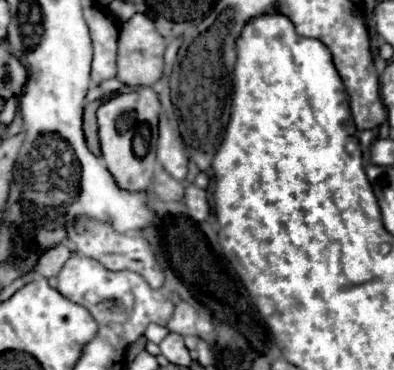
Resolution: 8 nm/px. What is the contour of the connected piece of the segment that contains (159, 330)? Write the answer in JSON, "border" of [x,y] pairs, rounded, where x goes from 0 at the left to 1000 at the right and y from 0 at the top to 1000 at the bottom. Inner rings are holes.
{"border":[[[376,878],[376,889],[371,889],[371,900],[365,900],[365,911],[376,916],[376,922],[386,922],[386,927],[406,927],[406,916],[416,916],[416,905],[426,905],[431,895],[421,889],[421,884],[406,884],[406,878]]]}

